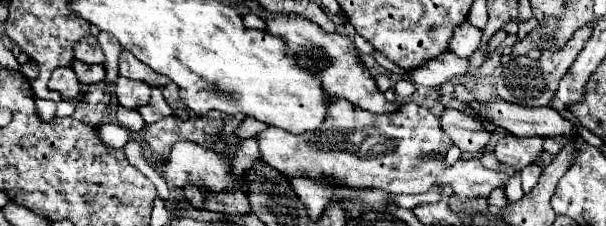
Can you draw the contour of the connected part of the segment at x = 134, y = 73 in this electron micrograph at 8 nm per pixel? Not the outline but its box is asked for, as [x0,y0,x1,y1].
[119,49,169,85]

